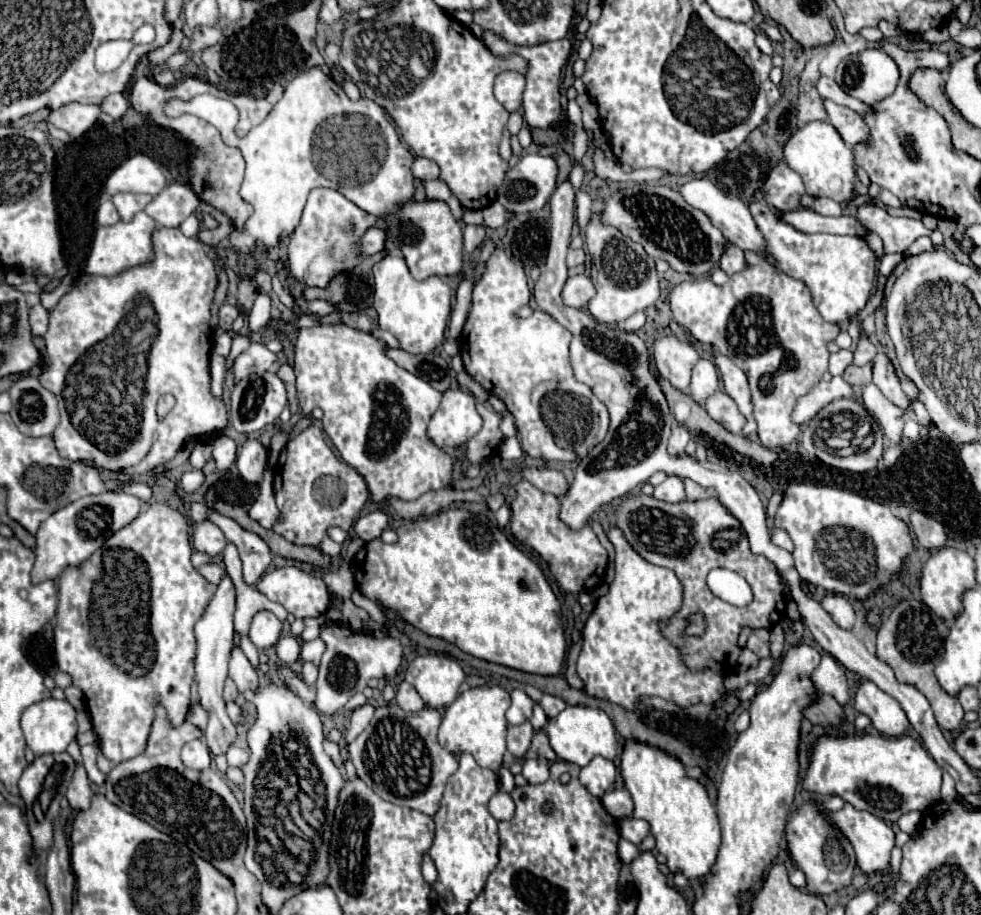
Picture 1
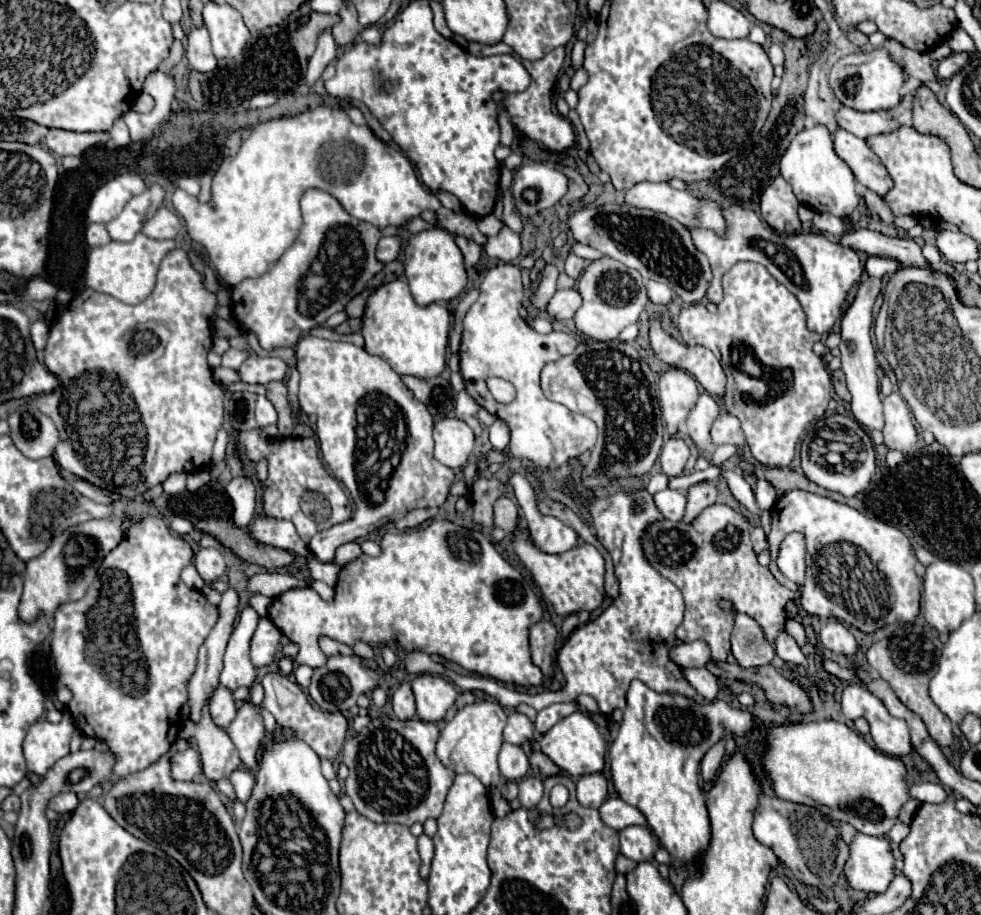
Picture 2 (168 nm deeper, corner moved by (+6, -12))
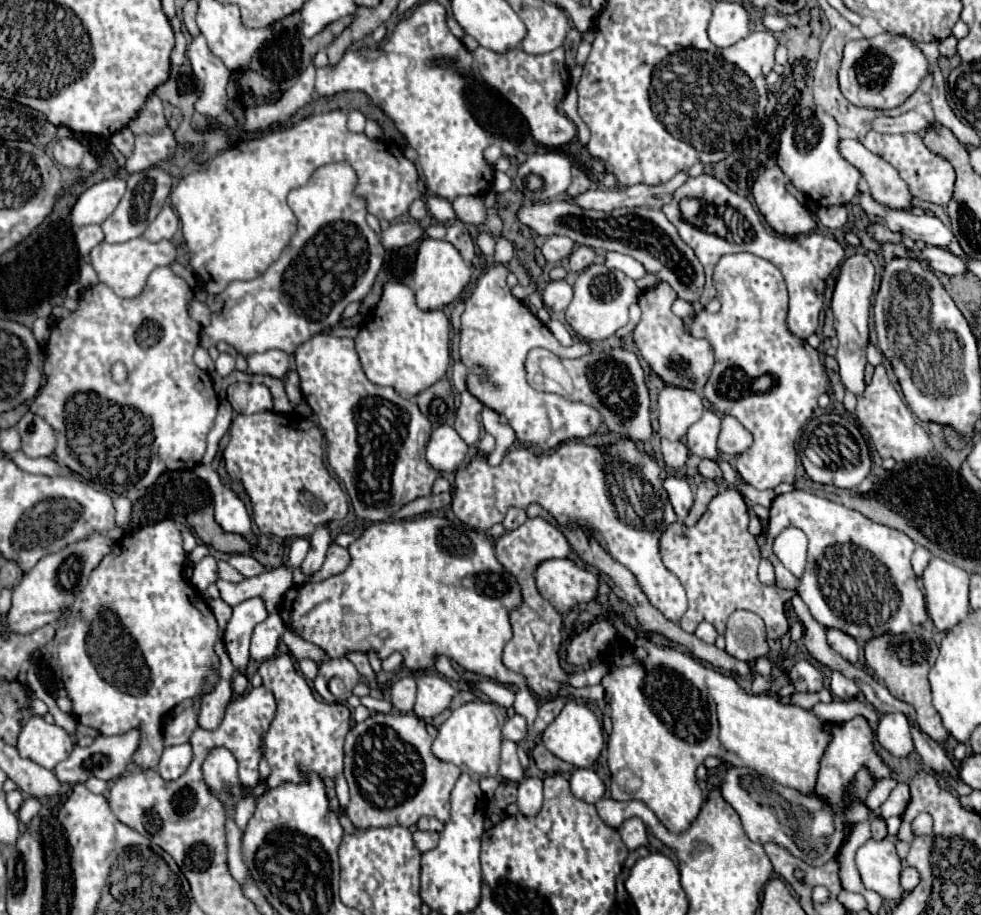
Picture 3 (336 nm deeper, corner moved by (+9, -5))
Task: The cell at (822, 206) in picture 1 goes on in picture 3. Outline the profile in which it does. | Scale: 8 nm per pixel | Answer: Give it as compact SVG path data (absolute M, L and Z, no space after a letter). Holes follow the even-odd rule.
M834 205L834 207L820 207L816 211L816 221L832 231L842 229L846 225L848 219L848 211L844 205Z

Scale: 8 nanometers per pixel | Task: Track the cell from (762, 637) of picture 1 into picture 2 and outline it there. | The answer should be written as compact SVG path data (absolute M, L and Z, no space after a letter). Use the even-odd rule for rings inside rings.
M737 614L731 632L731 652L743 668L765 666L775 656L775 646L767 642L761 626L747 614Z

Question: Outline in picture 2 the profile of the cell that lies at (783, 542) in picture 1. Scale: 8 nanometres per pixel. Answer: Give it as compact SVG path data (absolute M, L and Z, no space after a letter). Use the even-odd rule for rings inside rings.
M753 528L753 532L751 532L751 540L753 540L753 548L755 548L755 552L759 554L761 550L765 550L765 548L769 548L769 544L767 544L767 538L765 538L765 532L763 532L763 528Z

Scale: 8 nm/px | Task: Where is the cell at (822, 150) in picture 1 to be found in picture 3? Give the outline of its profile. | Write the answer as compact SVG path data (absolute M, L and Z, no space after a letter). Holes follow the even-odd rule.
M804 109L802 113L798 113L798 117L784 127L780 137L778 167L798 191L806 193L822 207L848 205L858 193L860 171L840 155L838 141L840 137L834 117L814 109Z

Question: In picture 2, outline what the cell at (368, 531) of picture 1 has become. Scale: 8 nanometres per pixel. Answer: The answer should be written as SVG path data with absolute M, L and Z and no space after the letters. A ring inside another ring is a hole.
M347 542L347 544L343 544L341 548L337 548L333 562L335 562L339 568L343 568L343 566L347 566L349 562L353 562L357 556L361 556L359 544L357 544L357 542Z

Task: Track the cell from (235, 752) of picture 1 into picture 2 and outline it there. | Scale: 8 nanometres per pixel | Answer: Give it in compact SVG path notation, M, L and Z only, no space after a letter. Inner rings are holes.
M239 768L237 772L233 772L233 776L229 776L229 780L233 782L233 786L235 786L235 790L237 790L237 800L239 800L241 804L245 804L245 802L249 800L249 796L251 796L253 786L255 786L253 774L247 772L247 770L243 770L243 768Z

